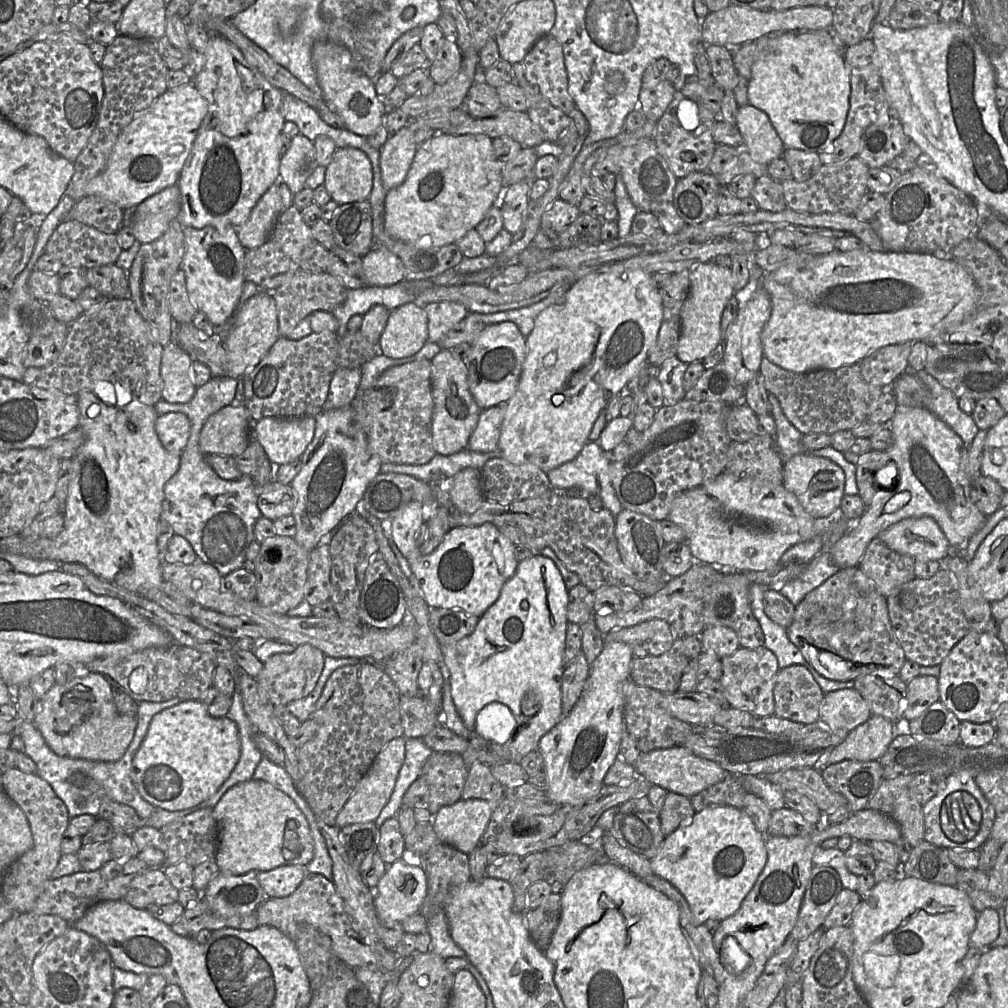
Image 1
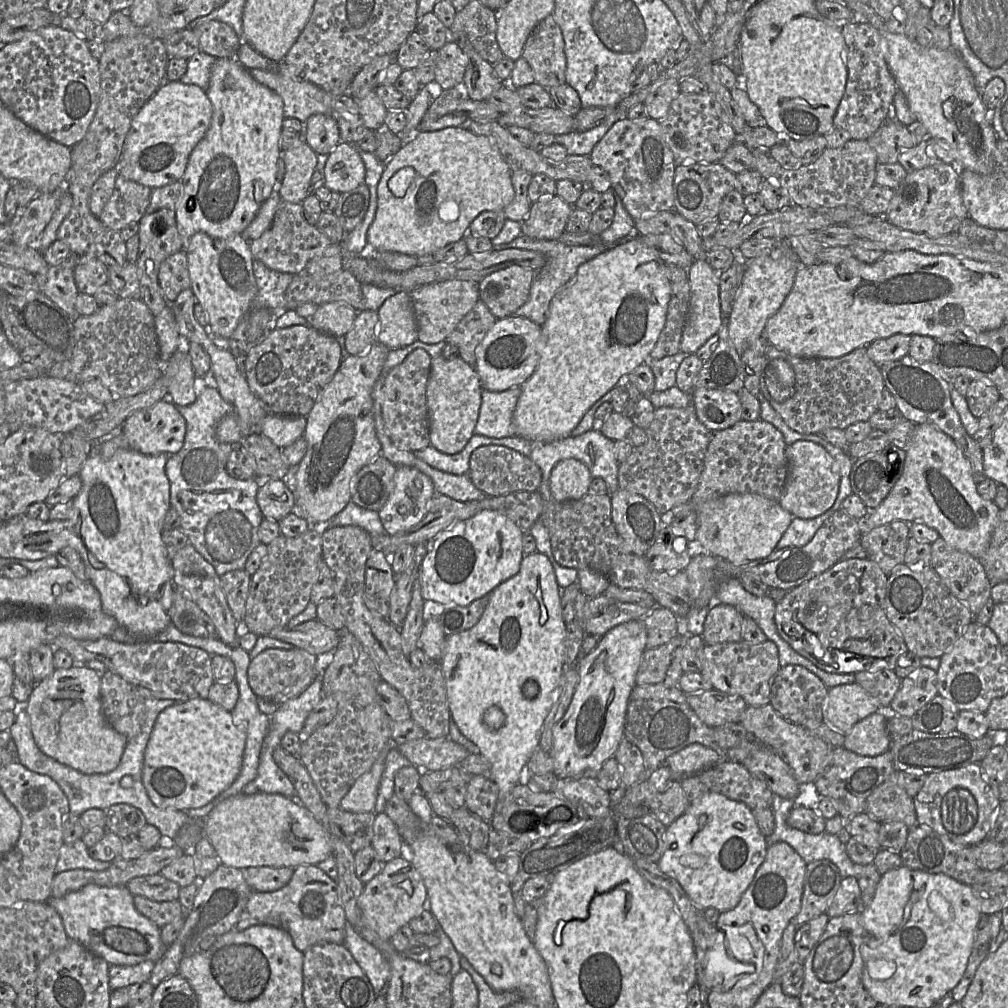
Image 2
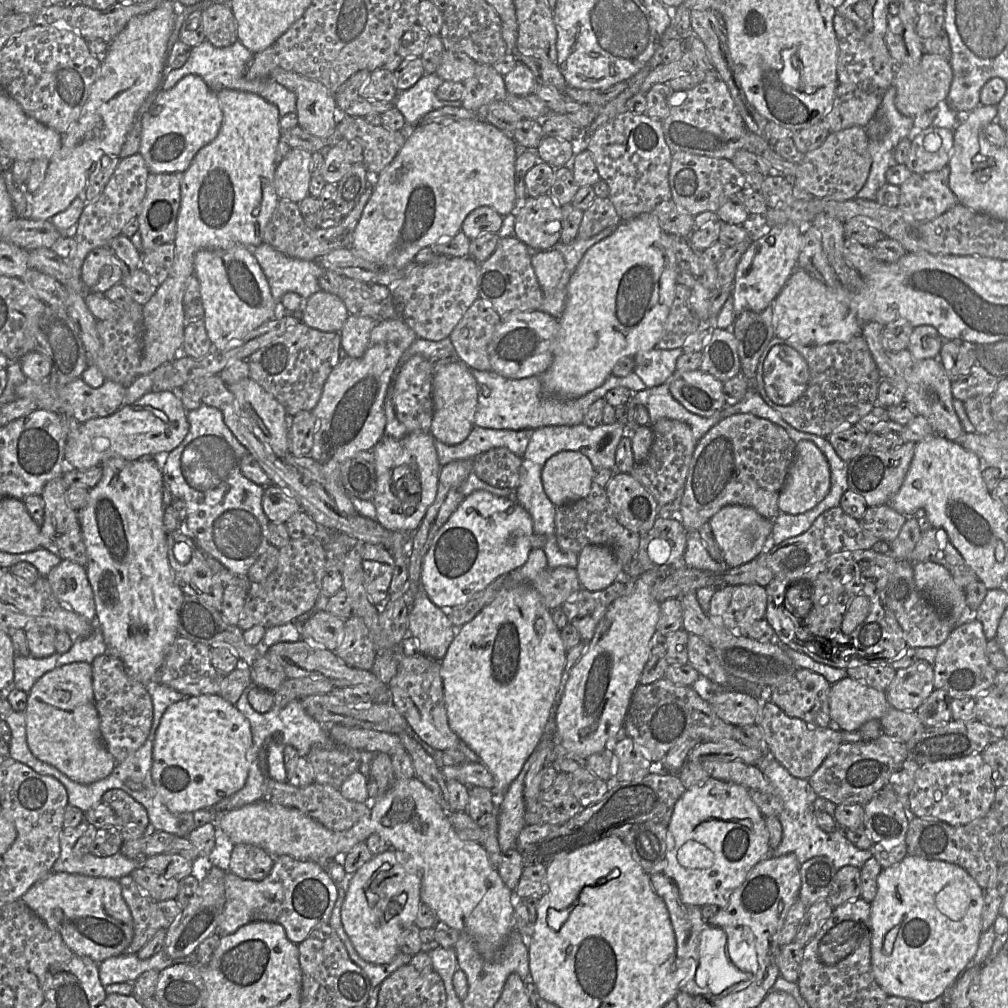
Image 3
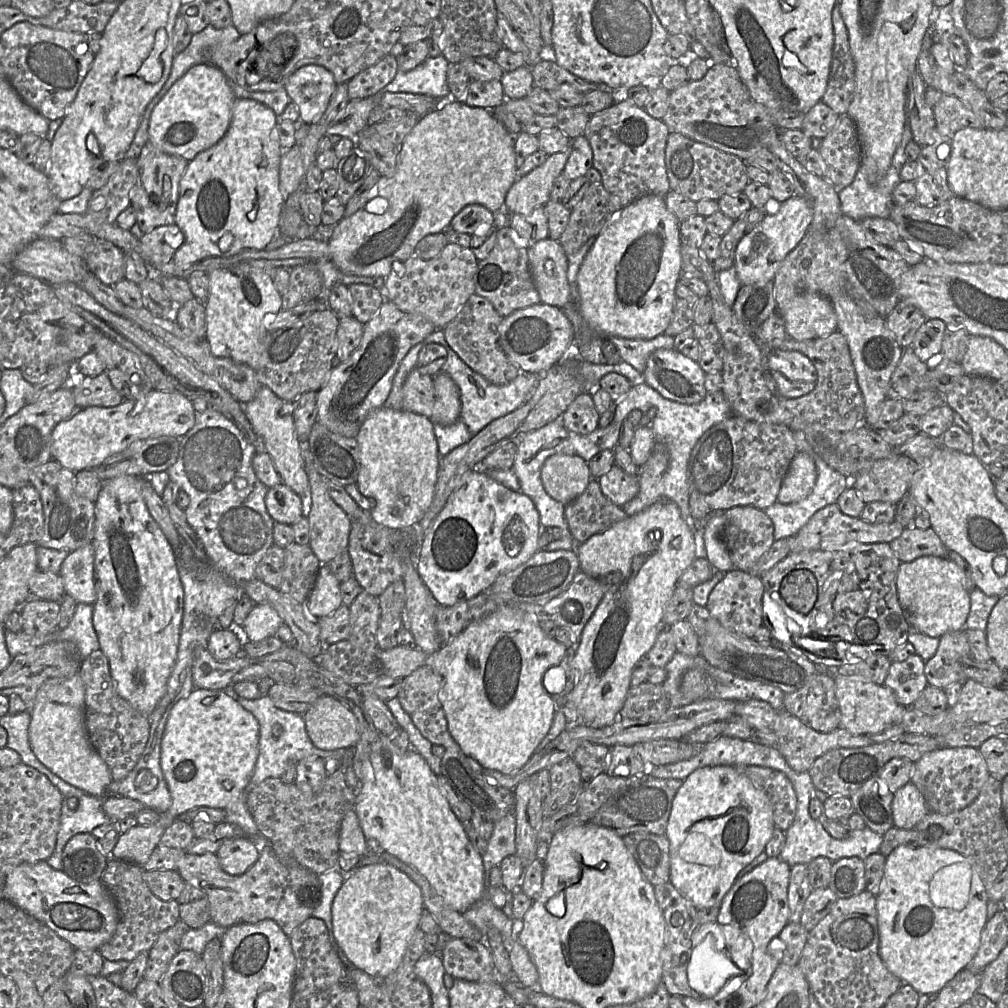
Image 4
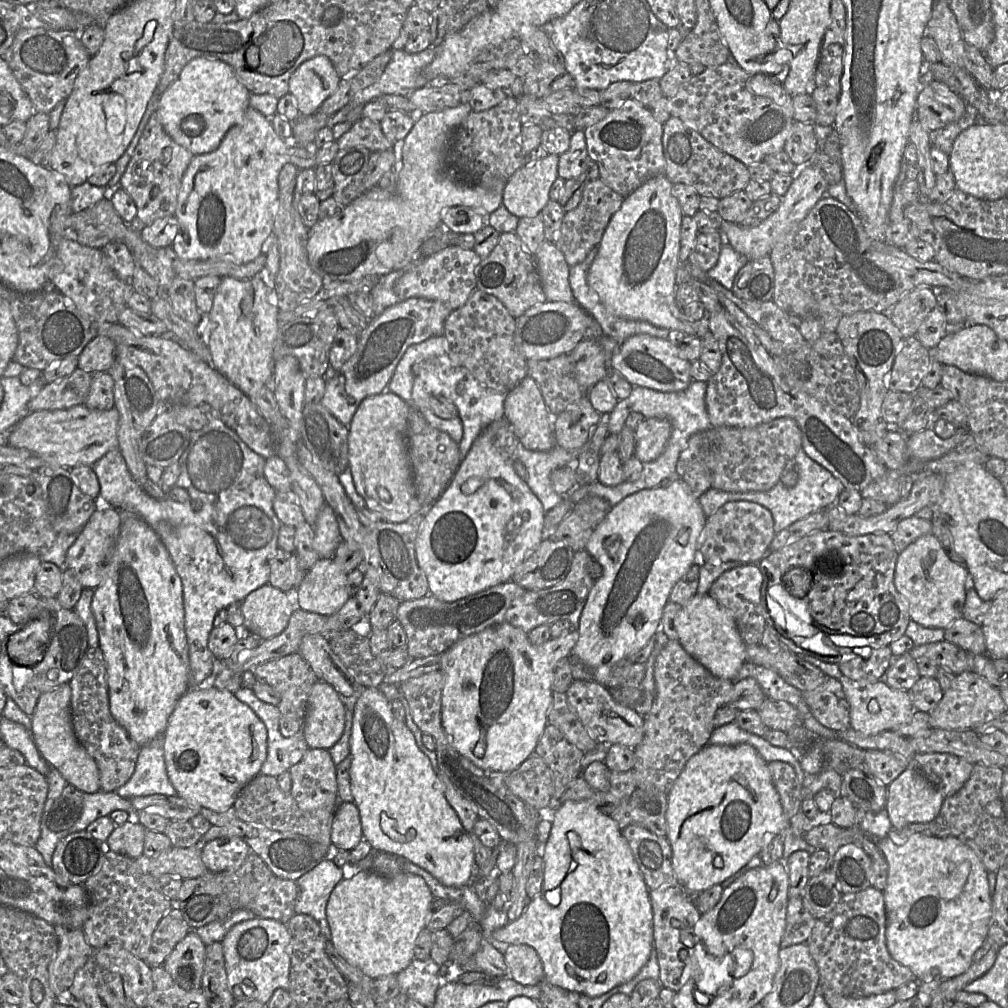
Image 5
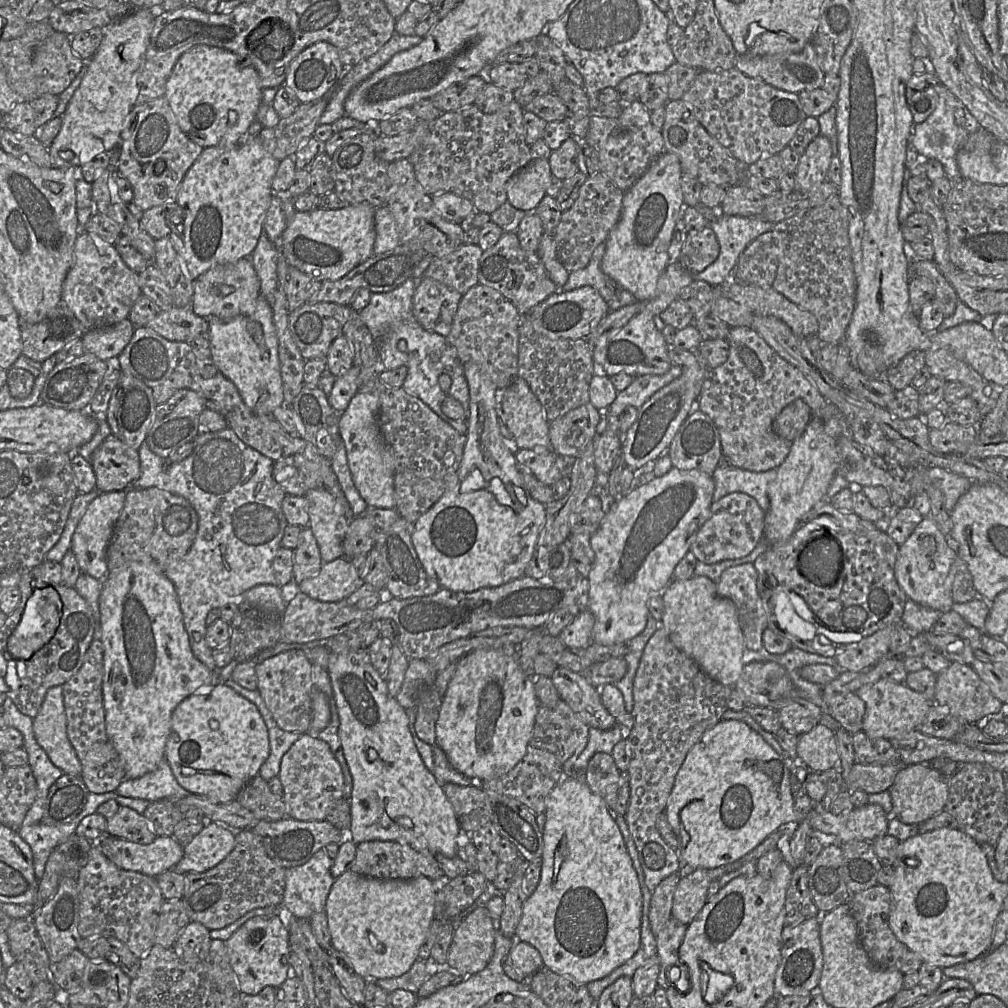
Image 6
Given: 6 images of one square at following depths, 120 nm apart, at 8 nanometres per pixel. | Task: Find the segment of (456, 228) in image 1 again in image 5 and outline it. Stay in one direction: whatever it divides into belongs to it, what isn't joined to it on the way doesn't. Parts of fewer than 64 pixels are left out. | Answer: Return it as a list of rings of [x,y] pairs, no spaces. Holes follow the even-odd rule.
[[[462,104],[423,113],[398,145],[403,168],[396,193],[378,186],[332,216],[319,219],[309,228],[307,254],[311,267],[325,281],[353,281],[368,275],[386,275],[405,270],[419,256],[420,247],[441,223],[441,211],[451,206],[467,206],[484,215],[502,205],[508,179],[497,174],[479,174],[475,183],[455,179],[445,171],[446,151],[454,130],[472,108]]]

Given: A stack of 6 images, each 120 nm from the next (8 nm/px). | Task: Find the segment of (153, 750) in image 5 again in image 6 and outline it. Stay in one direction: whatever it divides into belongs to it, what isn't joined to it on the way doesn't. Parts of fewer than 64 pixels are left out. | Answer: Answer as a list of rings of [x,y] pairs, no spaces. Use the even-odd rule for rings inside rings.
[[[166,759],[162,760],[157,769],[142,777],[126,778],[116,793],[123,797],[139,798],[149,802],[178,800],[191,794],[178,783]]]

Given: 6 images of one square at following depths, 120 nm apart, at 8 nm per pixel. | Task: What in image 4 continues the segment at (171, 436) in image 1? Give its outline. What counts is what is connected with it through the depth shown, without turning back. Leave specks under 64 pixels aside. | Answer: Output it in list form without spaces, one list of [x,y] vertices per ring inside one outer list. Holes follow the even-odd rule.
[[[152,390],[139,400],[124,400],[118,406],[83,408],[54,427],[51,455],[75,473],[94,469],[136,440],[165,435],[181,438],[194,427],[195,416],[191,400],[178,391]]]

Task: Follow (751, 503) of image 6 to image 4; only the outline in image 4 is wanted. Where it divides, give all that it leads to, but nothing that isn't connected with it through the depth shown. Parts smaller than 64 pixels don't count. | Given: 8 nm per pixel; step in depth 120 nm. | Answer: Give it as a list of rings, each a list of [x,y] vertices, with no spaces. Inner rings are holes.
[[[736,506],[725,511],[723,540],[733,567],[748,572],[775,541],[774,525],[764,510]]]

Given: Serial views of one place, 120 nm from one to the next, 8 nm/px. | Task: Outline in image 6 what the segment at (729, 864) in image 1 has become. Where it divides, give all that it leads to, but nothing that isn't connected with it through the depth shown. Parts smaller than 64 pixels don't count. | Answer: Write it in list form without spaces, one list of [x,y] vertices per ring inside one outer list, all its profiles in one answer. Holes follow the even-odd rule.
[[[722,719],[703,733],[688,751],[668,797],[665,814],[678,840],[681,877],[698,868],[713,869],[732,863],[762,843],[781,825],[800,823],[794,811],[794,797],[790,776],[796,765],[806,768],[800,758],[782,757],[746,723],[736,719]],[[867,803],[838,815],[819,814],[813,808],[806,820],[813,830],[835,835],[841,844],[853,840],[872,842],[888,834],[888,815],[877,804]]]

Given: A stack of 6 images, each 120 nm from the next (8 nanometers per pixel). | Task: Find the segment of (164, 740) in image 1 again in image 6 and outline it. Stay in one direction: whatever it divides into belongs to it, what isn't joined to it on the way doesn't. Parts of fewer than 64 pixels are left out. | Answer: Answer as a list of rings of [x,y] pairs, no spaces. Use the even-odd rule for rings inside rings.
[[[223,683],[203,687],[185,698],[173,711],[165,758],[178,783],[191,794],[200,794],[213,802],[236,800],[238,793],[256,775],[270,754],[267,726],[257,706]]]

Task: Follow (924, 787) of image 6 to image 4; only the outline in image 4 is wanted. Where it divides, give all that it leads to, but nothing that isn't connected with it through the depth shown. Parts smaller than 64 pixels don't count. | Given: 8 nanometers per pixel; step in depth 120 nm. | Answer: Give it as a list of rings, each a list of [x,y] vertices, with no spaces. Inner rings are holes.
[[[911,781],[893,794],[892,815],[894,827],[912,829],[929,812],[924,797]]]

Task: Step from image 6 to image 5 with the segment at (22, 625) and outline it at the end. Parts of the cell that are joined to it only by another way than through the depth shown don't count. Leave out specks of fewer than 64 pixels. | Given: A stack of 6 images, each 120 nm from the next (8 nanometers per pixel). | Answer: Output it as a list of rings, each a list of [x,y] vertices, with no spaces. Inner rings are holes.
[[[50,613],[21,626],[7,641],[7,654],[11,661],[20,666],[33,666],[41,661],[46,653],[52,628]]]

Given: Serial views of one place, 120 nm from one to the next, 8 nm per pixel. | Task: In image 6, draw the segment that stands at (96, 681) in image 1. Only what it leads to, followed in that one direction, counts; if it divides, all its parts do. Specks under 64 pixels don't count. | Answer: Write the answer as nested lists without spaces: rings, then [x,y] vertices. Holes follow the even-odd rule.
[[[61,685],[47,690],[32,728],[37,743],[56,767],[66,774],[81,776],[81,762],[67,736]]]

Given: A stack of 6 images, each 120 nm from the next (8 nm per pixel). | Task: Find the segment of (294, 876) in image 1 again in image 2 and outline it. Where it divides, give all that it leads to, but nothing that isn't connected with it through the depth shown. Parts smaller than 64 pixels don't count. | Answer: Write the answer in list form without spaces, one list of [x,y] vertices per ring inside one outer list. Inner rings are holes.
[[[248,867],[241,870],[252,891],[275,892],[290,882],[294,869],[292,867]]]

